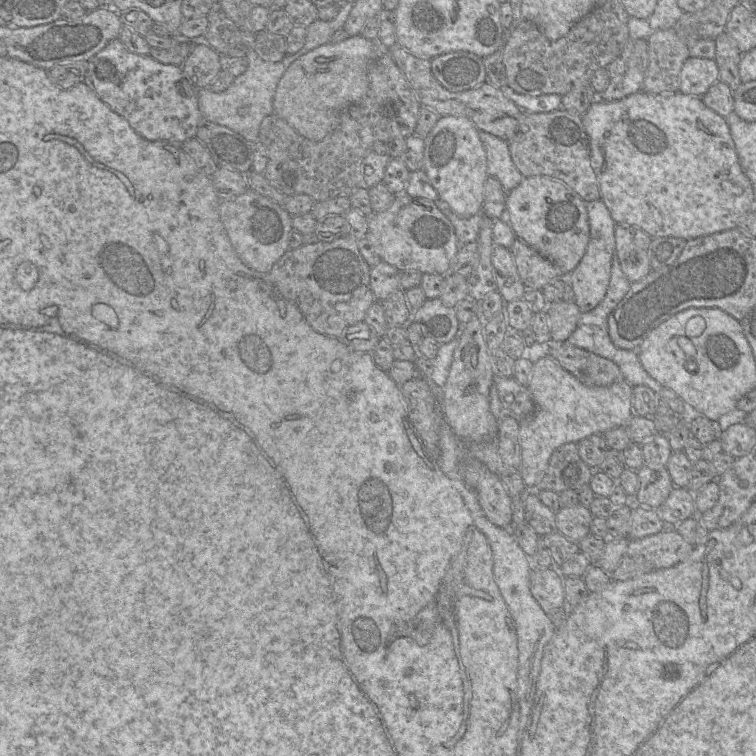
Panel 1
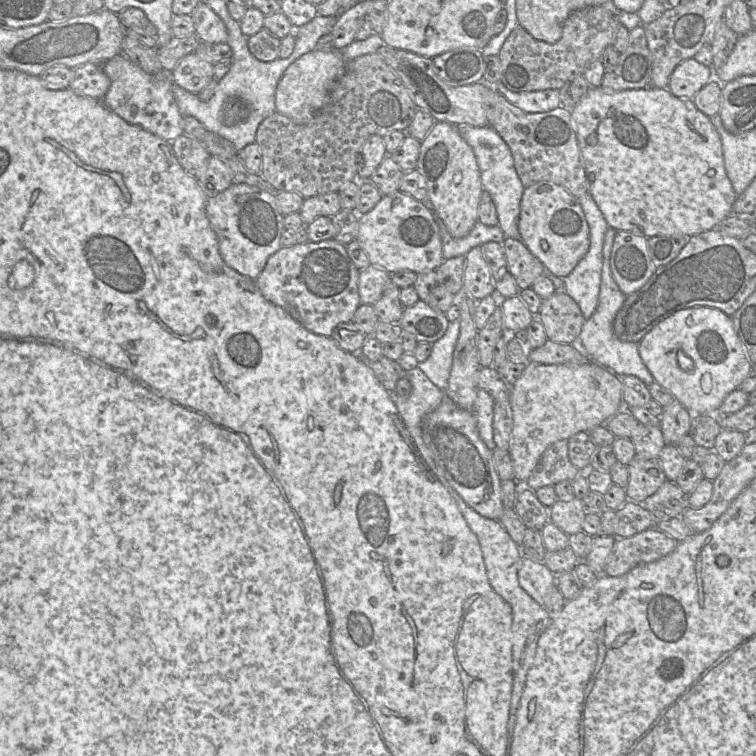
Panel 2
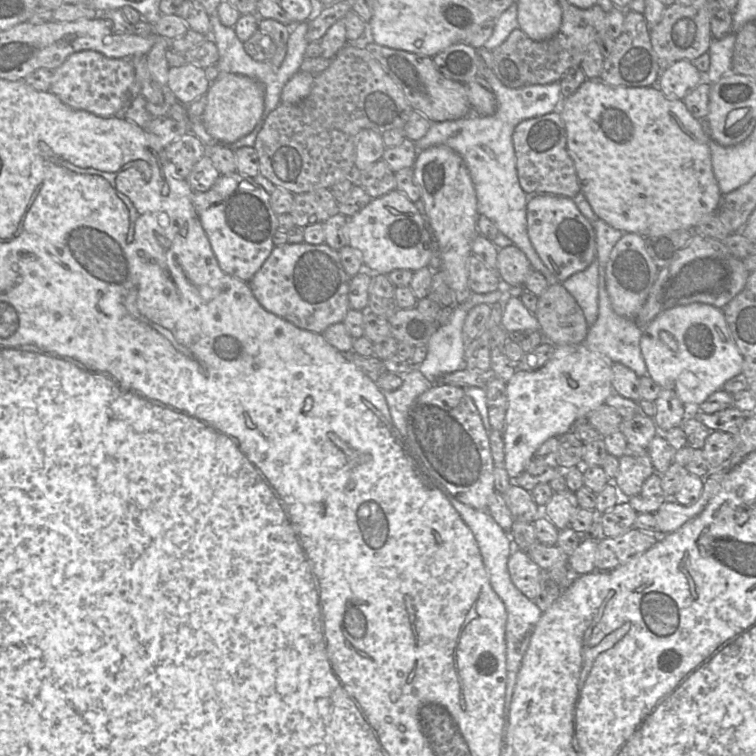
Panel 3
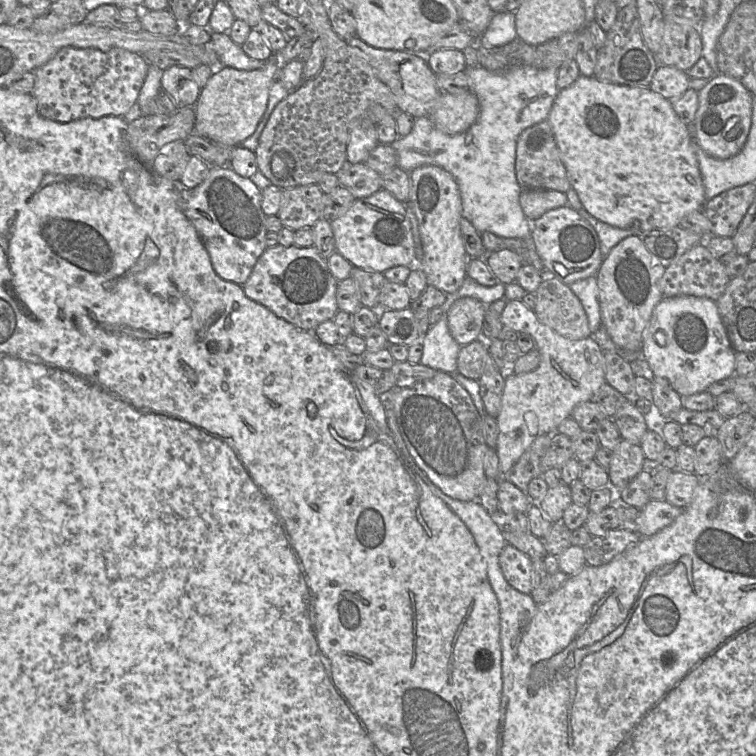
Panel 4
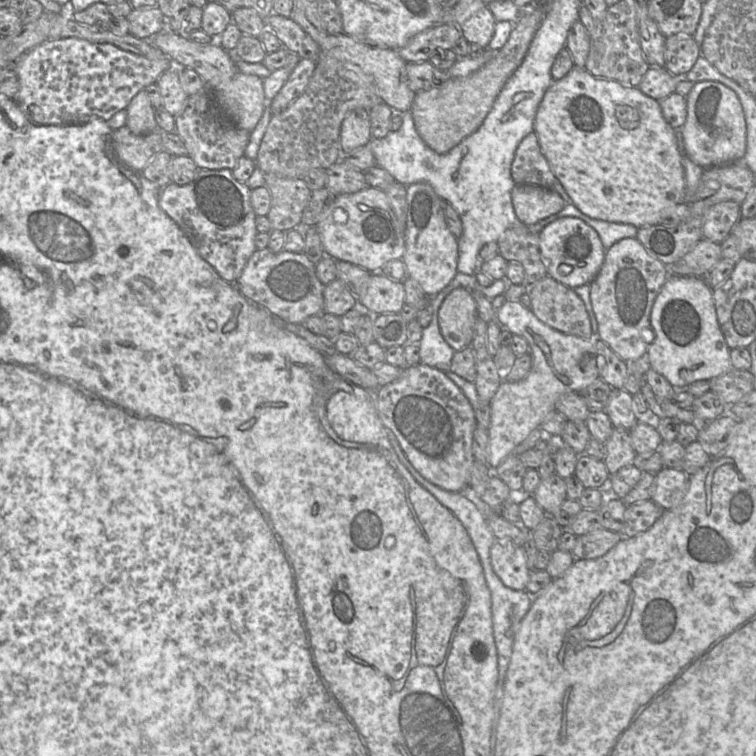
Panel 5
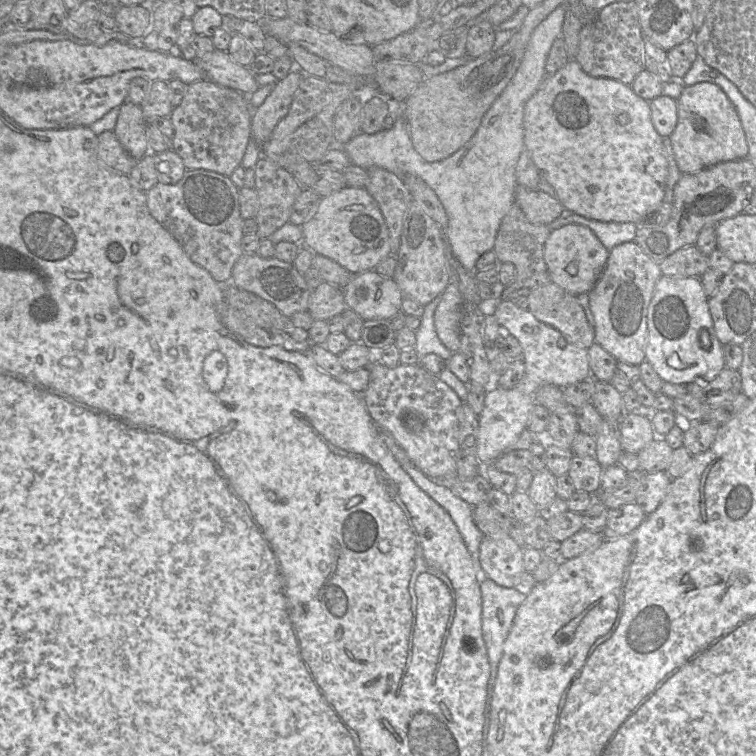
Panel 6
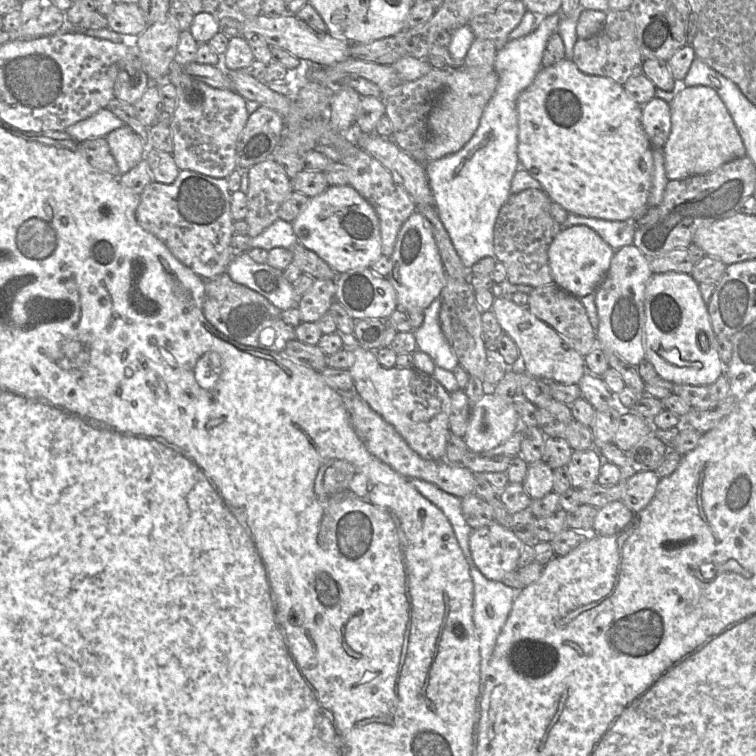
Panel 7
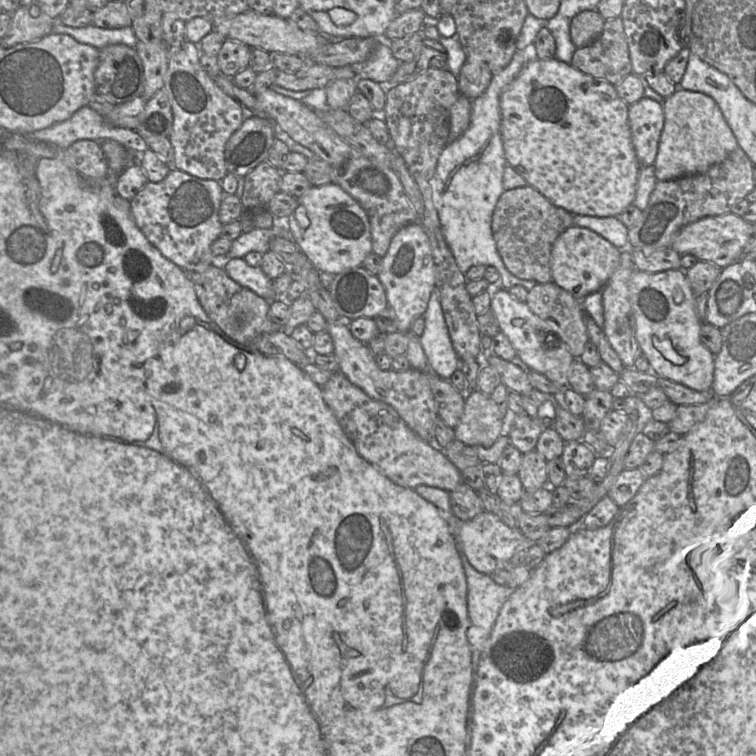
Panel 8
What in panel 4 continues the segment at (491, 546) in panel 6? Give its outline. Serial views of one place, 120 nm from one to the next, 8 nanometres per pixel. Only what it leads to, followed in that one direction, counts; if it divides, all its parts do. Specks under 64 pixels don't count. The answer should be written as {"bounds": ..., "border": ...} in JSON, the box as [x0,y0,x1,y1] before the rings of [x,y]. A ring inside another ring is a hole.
{"bounds":[499,544,532,594],"border":[[[510,544],[499,556],[499,564],[506,581],[517,591],[530,594],[532,590],[532,560]]]}

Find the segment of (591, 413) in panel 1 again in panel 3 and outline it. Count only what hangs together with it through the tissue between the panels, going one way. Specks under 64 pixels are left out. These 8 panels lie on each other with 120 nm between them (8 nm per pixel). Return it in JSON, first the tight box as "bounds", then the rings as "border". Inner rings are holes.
{"bounds":[503,343,614,478],"border":[[[584,343],[576,345],[555,345],[552,358],[536,371],[519,371],[507,382],[508,406],[503,430],[505,469],[510,478],[516,478],[527,467],[532,455],[549,438],[559,437],[572,430],[575,423],[583,423],[586,416],[605,404],[614,392],[612,386],[611,362],[589,350]]]}

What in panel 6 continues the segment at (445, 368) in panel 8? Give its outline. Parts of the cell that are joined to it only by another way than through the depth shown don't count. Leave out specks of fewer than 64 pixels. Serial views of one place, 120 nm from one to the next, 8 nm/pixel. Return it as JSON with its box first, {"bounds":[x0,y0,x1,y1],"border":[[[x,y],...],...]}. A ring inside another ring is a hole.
{"bounds":[415,295,453,362],"border":[[[441,295],[424,306],[421,325],[418,330],[416,330],[415,350],[419,357],[427,354],[436,354],[446,362],[452,357],[453,352],[447,349],[441,342],[434,324],[434,313],[440,300]]]}

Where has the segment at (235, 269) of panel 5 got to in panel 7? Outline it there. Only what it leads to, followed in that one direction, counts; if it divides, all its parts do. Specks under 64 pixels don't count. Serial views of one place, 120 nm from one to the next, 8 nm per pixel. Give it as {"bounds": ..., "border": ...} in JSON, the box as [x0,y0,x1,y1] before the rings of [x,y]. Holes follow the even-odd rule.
{"bounds":[136,170,234,279],"border":[[[180,170],[171,184],[152,181],[140,194],[136,210],[138,223],[161,240],[171,253],[184,265],[191,268],[202,279],[212,279],[227,271],[232,260],[230,242],[234,235],[234,219],[231,214],[232,192],[227,178],[215,178],[192,170]]]}

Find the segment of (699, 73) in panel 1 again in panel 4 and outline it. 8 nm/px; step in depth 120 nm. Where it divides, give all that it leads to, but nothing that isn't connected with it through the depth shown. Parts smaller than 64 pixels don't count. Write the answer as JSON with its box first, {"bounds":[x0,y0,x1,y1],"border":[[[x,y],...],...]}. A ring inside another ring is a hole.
{"bounds":[649,65,690,100],"border":[[[659,65],[649,87],[666,99],[675,100],[689,89],[690,79],[686,71]]]}

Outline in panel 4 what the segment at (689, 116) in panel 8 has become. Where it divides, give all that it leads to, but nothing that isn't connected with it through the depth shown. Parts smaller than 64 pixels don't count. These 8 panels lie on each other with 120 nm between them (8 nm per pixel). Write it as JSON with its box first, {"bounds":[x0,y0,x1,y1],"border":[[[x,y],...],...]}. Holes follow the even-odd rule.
{"bounds":[695,73,753,159],"border":[[[721,73],[710,78],[698,91],[698,109],[695,114],[695,141],[710,156],[728,159],[744,147],[752,122],[753,95],[739,81]]]}

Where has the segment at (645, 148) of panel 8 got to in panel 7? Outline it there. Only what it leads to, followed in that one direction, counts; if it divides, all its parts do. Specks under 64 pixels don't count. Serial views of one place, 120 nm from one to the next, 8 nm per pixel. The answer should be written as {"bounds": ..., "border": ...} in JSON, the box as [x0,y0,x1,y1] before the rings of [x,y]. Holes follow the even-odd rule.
{"bounds":[642,97,671,147],"border":[[[657,97],[644,104],[642,126],[652,147],[663,147],[671,131],[670,104]]]}

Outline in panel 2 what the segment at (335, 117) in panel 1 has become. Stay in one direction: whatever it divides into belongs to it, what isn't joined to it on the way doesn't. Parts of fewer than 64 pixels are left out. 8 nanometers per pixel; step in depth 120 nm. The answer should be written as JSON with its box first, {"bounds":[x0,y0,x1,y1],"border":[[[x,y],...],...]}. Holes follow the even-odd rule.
{"bounds":[275,50,347,124],"border":[[[313,50],[292,62],[284,71],[275,91],[275,108],[297,124],[308,124],[328,102],[331,88],[345,72],[347,62],[341,50]]]}

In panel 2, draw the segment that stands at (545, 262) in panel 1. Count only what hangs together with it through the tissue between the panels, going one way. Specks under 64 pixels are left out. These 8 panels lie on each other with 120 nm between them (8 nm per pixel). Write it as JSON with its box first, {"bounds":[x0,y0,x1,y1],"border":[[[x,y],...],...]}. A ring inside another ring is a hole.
{"bounds":[503,237,545,291],"border":[[[506,237],[503,248],[508,269],[520,291],[531,288],[534,281],[545,274],[545,266],[529,251],[522,240]]]}

